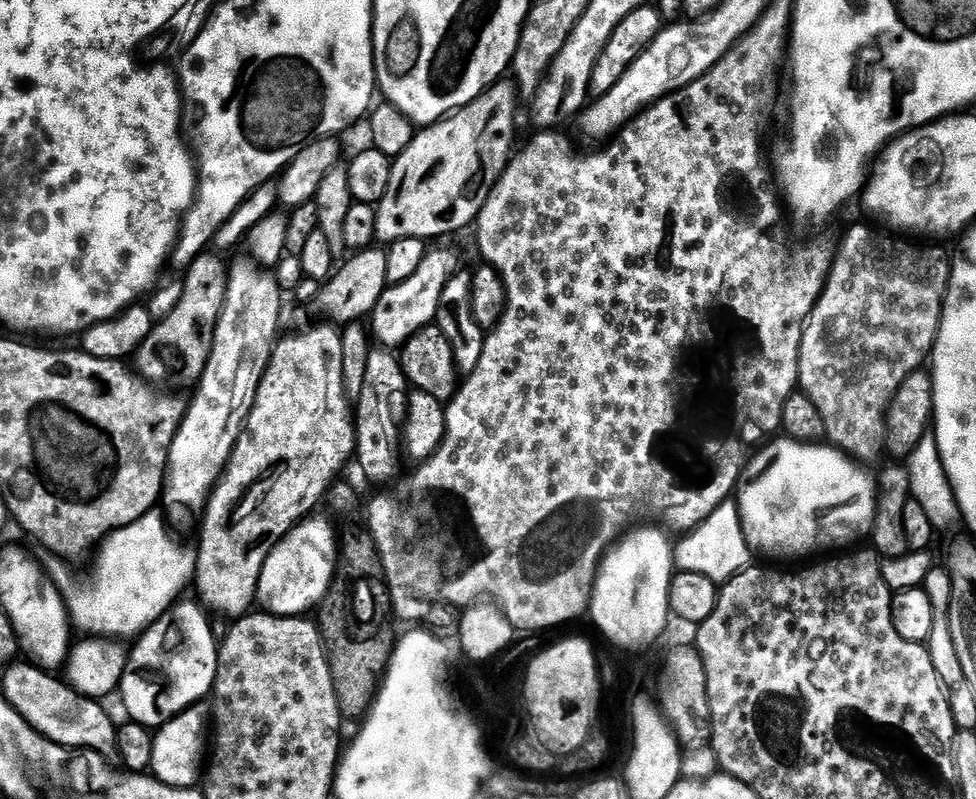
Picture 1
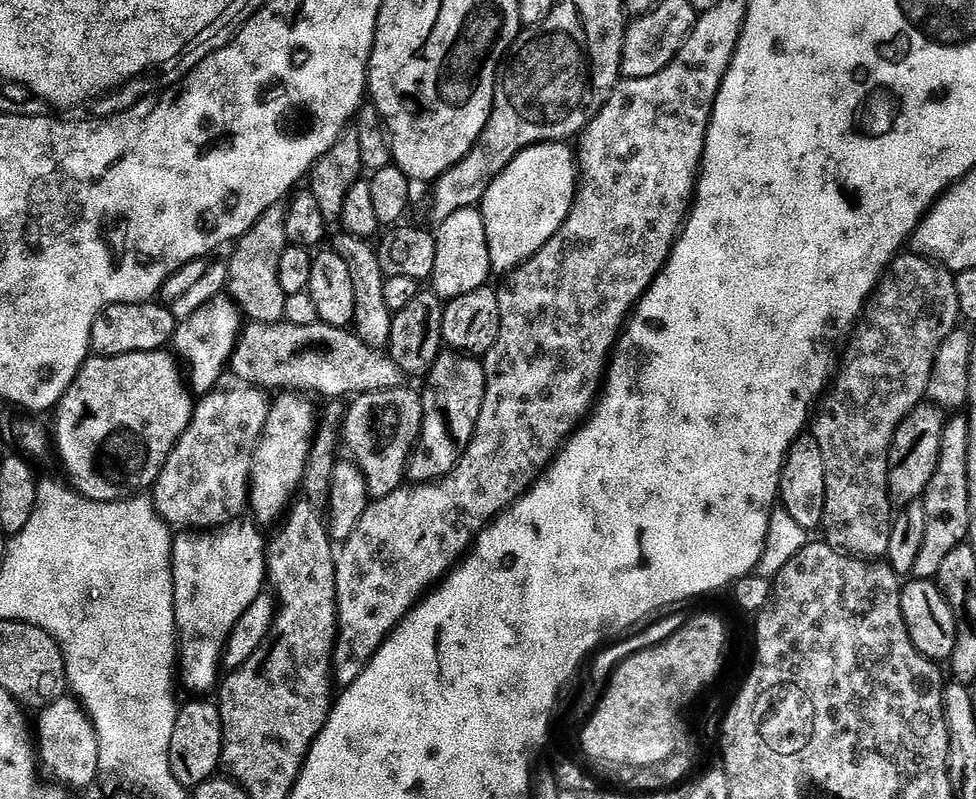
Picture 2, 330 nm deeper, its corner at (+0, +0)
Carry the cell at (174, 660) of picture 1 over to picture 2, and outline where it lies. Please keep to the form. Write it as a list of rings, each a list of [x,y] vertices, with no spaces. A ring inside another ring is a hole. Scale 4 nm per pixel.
[[[241,518],[233,520],[231,524],[224,525],[223,528],[215,530],[188,530],[183,534],[177,535],[172,541],[172,555],[170,557],[170,567],[172,569],[172,593],[174,594],[174,614],[176,615],[176,634],[178,637],[178,668],[182,673],[182,684],[188,688],[193,688],[196,692],[208,692],[217,687],[218,676],[216,680],[216,664],[218,668],[218,661],[222,656],[222,649],[225,647],[234,626],[240,617],[257,603],[256,595],[260,592],[261,586],[266,580],[266,541],[260,537],[261,529],[255,523],[249,522],[247,519]]]

